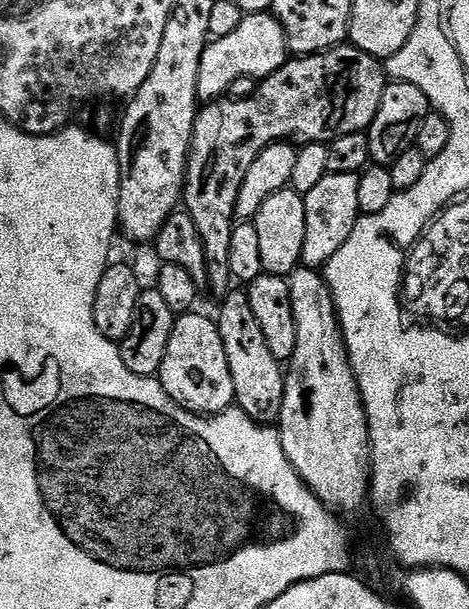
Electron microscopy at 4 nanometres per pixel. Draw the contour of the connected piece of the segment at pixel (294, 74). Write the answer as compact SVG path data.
M341 46L338 48L328 48L324 52L315 52L312 56L290 58L281 68L274 70L274 74L270 74L264 80L259 81L256 85L256 93L252 96L248 96L244 100L221 98L205 103L203 107L197 111L194 130L192 131L192 145L188 147L188 169L184 175L182 204L190 214L190 218L194 218L194 226L198 226L198 234L202 238L202 250L206 250L207 291L209 293L213 292L217 298L223 298L228 295L230 289L233 287L234 281L232 271L230 270L230 238L232 237L232 229L234 227L234 221L236 220L236 199L242 190L242 182L246 178L246 170L250 170L250 166L258 158L258 154L262 154L262 150L266 146L277 142L291 142L296 146L303 146L305 144L327 144L329 140L332 140L336 136L341 136L342 134L367 132L378 114L378 106L382 106L382 94L384 93L385 83L386 73L381 61L370 54L360 51L360 49L355 46Z

